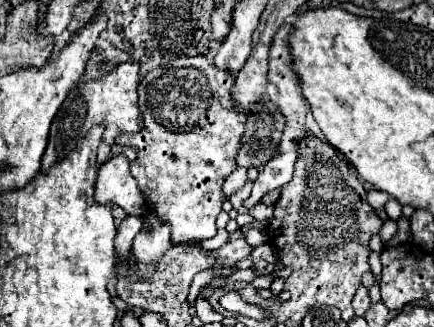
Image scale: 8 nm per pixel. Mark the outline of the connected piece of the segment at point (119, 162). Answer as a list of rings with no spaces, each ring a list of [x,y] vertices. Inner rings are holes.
[[[124,154],[112,156],[100,166],[94,198],[98,204],[118,204],[126,214],[142,214],[144,196],[130,174],[130,162]]]

